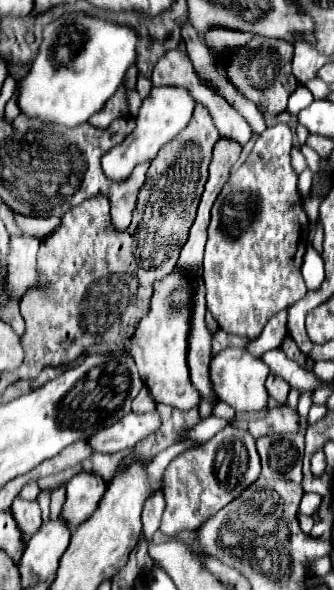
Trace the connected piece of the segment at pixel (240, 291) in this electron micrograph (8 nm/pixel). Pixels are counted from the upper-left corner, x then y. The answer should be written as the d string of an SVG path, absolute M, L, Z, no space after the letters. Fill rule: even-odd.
M288 124L266 128L258 136L246 162L230 174L212 206L212 220L208 226L208 242L204 252L206 306L218 320L220 328L244 338L258 338L260 330L274 314L288 308L307 293L300 266L306 252L310 222L302 208L302 196L296 188L298 174L290 166L290 148L292 130Z

